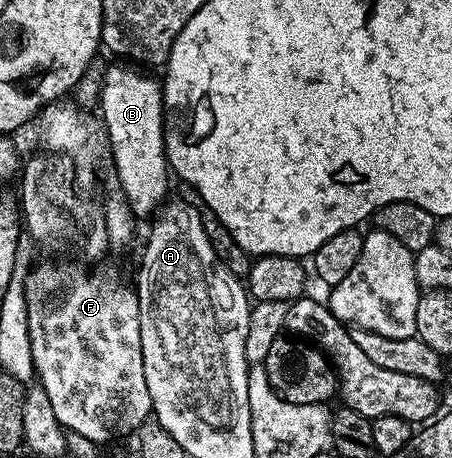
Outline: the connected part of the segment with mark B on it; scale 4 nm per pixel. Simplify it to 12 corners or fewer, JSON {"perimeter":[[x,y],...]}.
{"perimeter":[[105,68],[100,118],[130,210],[167,202],[162,85]]}

